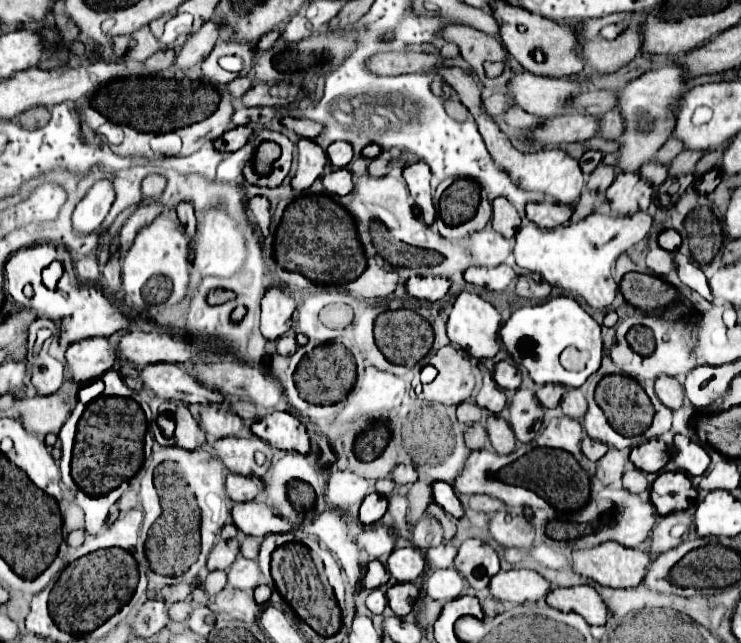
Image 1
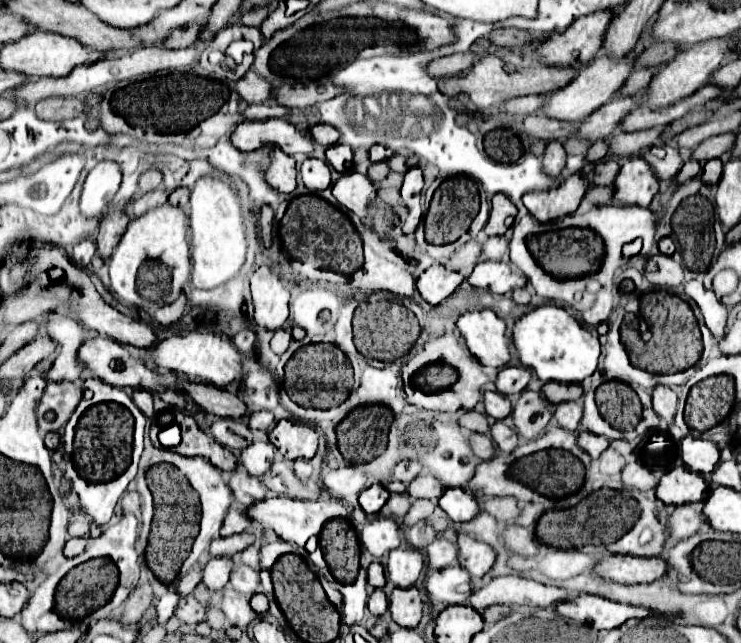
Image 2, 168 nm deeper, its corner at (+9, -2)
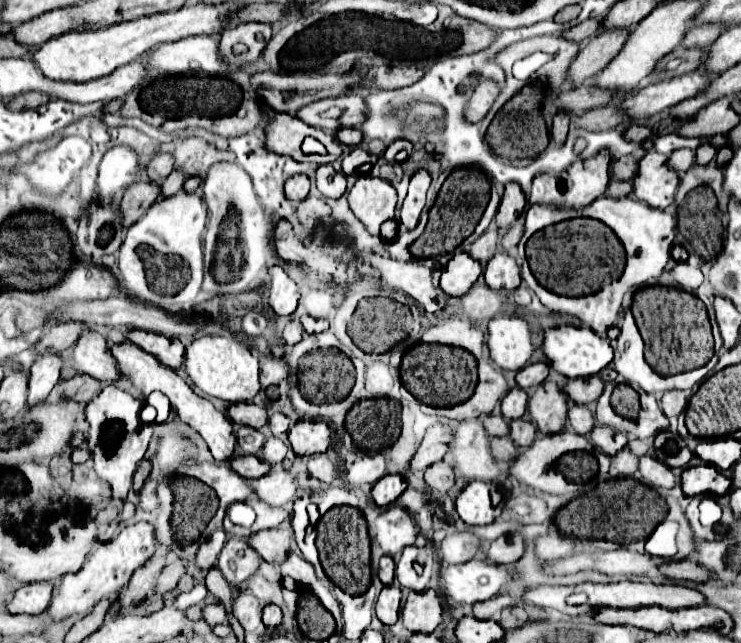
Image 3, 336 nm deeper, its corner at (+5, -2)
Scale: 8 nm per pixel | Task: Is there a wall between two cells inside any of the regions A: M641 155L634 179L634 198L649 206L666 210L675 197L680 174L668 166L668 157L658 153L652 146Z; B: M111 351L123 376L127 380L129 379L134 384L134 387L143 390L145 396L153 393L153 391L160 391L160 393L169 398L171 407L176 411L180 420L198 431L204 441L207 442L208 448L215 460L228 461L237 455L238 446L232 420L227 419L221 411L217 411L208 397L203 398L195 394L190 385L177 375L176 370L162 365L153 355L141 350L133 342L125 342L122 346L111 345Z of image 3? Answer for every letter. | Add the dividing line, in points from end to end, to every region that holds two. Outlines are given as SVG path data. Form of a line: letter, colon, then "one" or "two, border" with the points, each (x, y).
A: one
B: one

